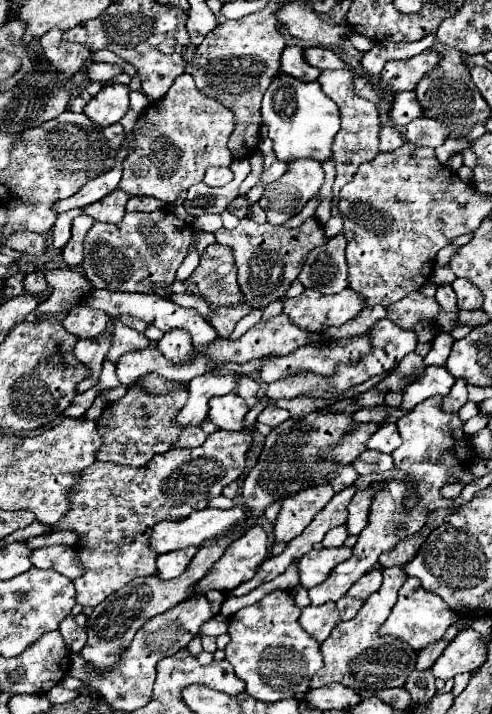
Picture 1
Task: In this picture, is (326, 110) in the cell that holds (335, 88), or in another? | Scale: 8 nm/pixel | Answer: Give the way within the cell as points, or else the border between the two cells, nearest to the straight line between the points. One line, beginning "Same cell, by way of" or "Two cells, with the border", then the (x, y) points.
Two cells, with the border (318, 80), (322, 91), (338, 106), (341, 119), (341, 129), (334, 137), (333, 157), (331, 160)

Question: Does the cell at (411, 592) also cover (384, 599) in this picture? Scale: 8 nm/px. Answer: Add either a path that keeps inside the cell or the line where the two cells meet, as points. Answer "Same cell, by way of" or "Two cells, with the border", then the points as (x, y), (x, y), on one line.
Two cells, with the border (407, 576), (406, 582), (398, 591), (398, 598), (390, 616), (380, 627), (380, 633), (382, 635), (393, 635), (393, 638), (409, 643), (418, 652)

